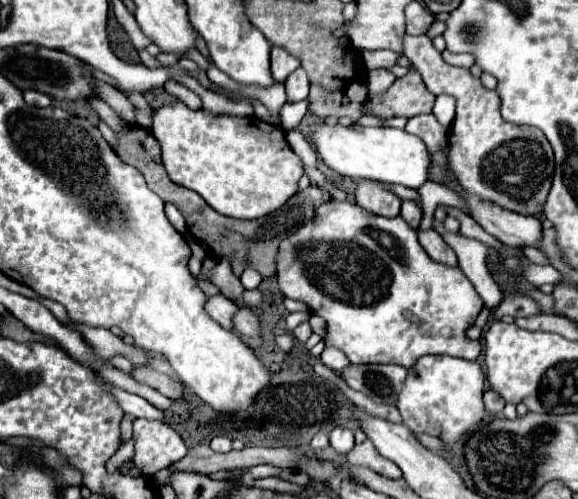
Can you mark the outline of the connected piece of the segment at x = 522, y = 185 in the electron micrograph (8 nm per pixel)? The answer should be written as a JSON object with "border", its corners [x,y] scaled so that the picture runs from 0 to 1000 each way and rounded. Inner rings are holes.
{"border":[[[702,70],[699,110],[713,122],[716,138],[730,146],[744,186],[775,186],[792,202],[789,238],[775,263],[775,287],[779,339],[789,347],[799,379],[869,419],[900,431],[934,431],[958,355],[958,307],[938,263],[872,242],[865,230],[862,186],[841,178],[834,162],[813,146],[813,138],[775,130],[740,70]],[[848,299],[858,299],[858,327]]]}

